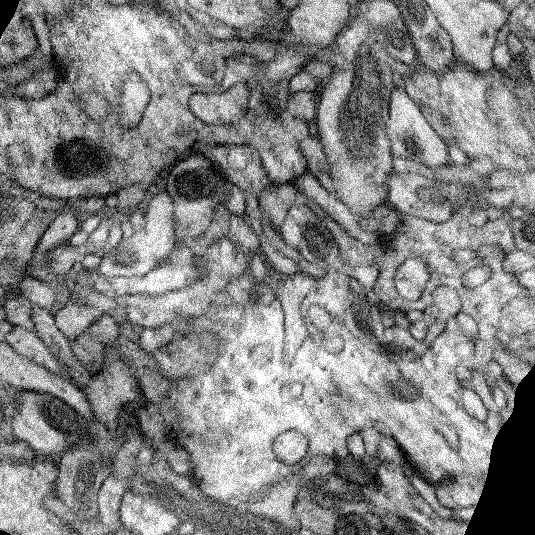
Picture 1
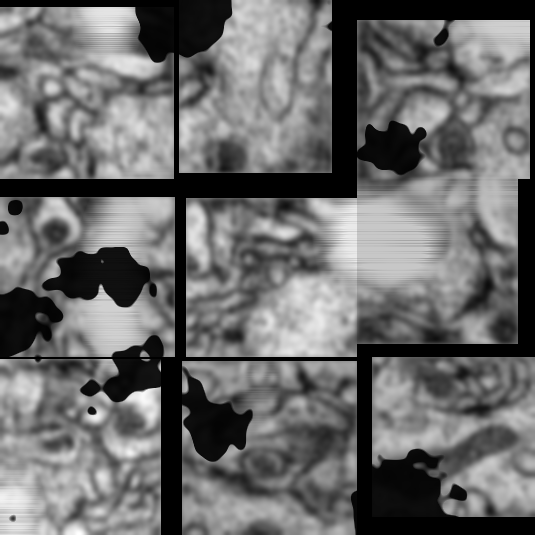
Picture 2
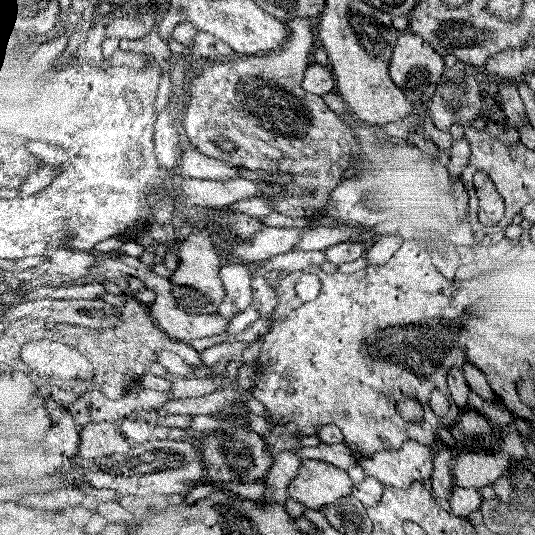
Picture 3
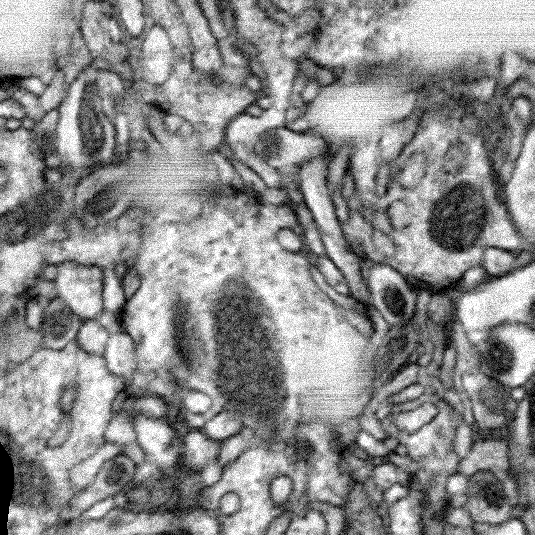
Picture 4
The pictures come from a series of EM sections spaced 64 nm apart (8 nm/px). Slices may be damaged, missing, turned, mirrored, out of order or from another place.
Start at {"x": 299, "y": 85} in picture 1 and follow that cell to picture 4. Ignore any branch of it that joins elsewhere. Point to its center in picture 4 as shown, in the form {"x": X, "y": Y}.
{"x": 498, "y": 263}

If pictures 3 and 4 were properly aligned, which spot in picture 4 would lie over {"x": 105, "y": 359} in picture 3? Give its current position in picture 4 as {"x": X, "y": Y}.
{"x": 173, "y": 91}

